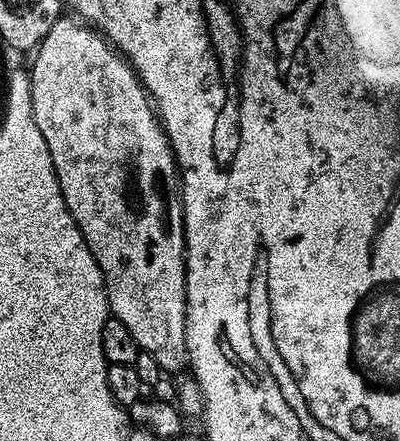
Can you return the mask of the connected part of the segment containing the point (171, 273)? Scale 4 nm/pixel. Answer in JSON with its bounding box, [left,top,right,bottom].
[29,16,188,374]

